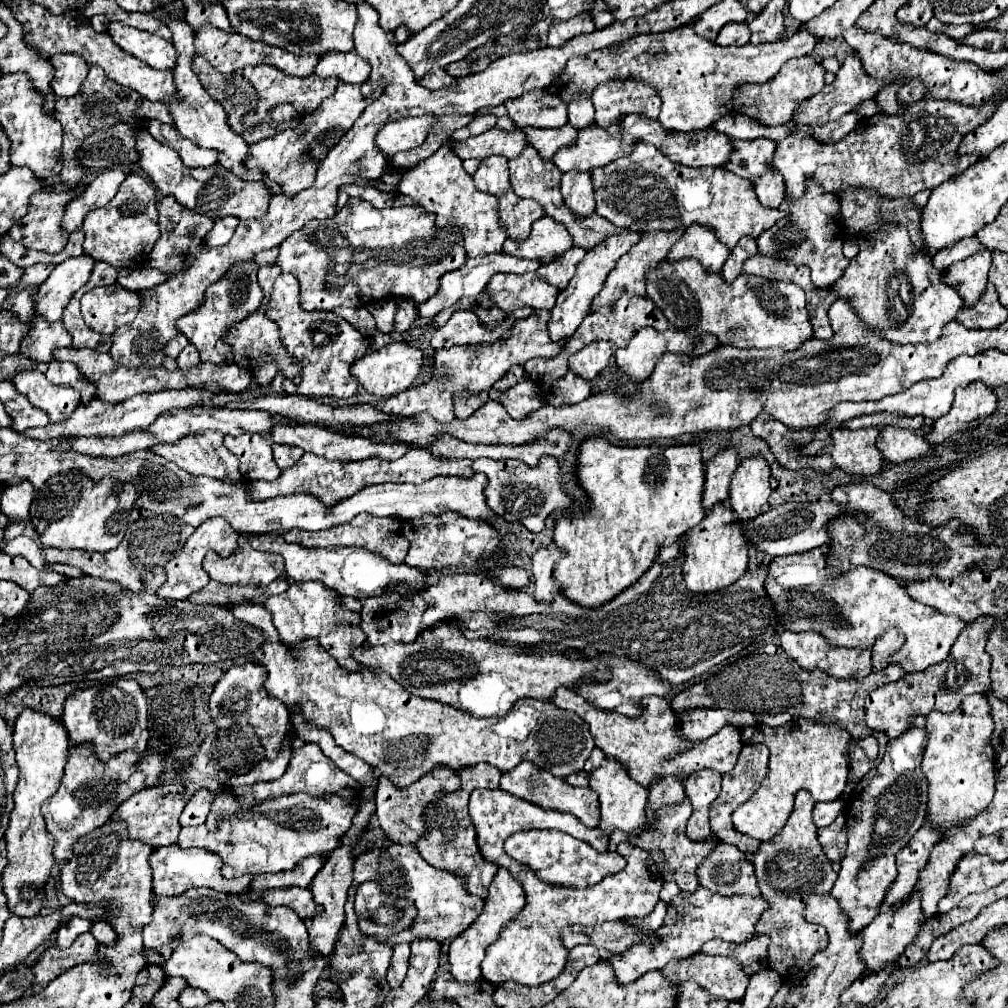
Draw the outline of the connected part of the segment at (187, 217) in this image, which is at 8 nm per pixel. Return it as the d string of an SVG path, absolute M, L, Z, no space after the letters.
M165 195L157 201L157 211L159 211L157 223L161 229L161 237L157 239L157 243L149 255L149 265L155 269L161 269L165 273L181 273L201 253L201 247L205 245L205 235L211 231L213 221L209 221L209 217L205 217L205 215L197 215L197 213L189 211L171 195Z

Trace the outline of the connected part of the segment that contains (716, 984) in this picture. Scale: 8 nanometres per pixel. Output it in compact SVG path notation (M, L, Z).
M695 953L687 959L675 959L661 971L675 985L683 981L695 981L705 987L715 997L725 997L727 1001L741 999L749 985L749 975L745 975L739 961L731 957L713 957Z

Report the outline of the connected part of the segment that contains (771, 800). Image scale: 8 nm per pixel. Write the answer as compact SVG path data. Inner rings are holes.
M803 717L793 719L795 721L775 729L769 725L757 725L751 729L751 737L749 729L745 731L745 743L763 743L769 747L769 771L761 781L759 791L755 791L751 799L733 811L732 823L739 833L751 835L759 841L767 841L781 831L793 807L793 797L799 789L807 789L815 801L833 801L843 795L847 783L847 755L851 743L855 743L849 731L841 729L839 725L827 725Z

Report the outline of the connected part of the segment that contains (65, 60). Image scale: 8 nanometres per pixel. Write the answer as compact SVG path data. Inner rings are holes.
M63 53L63 55L53 55L51 63L55 65L55 77L51 81L51 87L57 97L73 97L83 79L89 73L89 65L81 55L73 53Z

